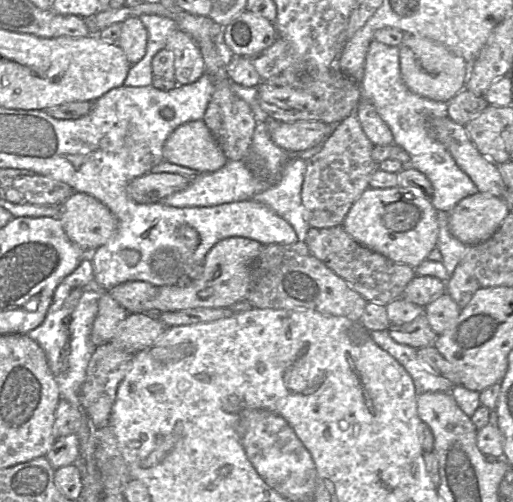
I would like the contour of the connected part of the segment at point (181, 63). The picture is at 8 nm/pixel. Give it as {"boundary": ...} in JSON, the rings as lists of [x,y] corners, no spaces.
{"boundary":[[[181,29],[169,35],[165,49],[174,54],[175,81],[178,85],[192,84],[207,74],[199,46]]]}

